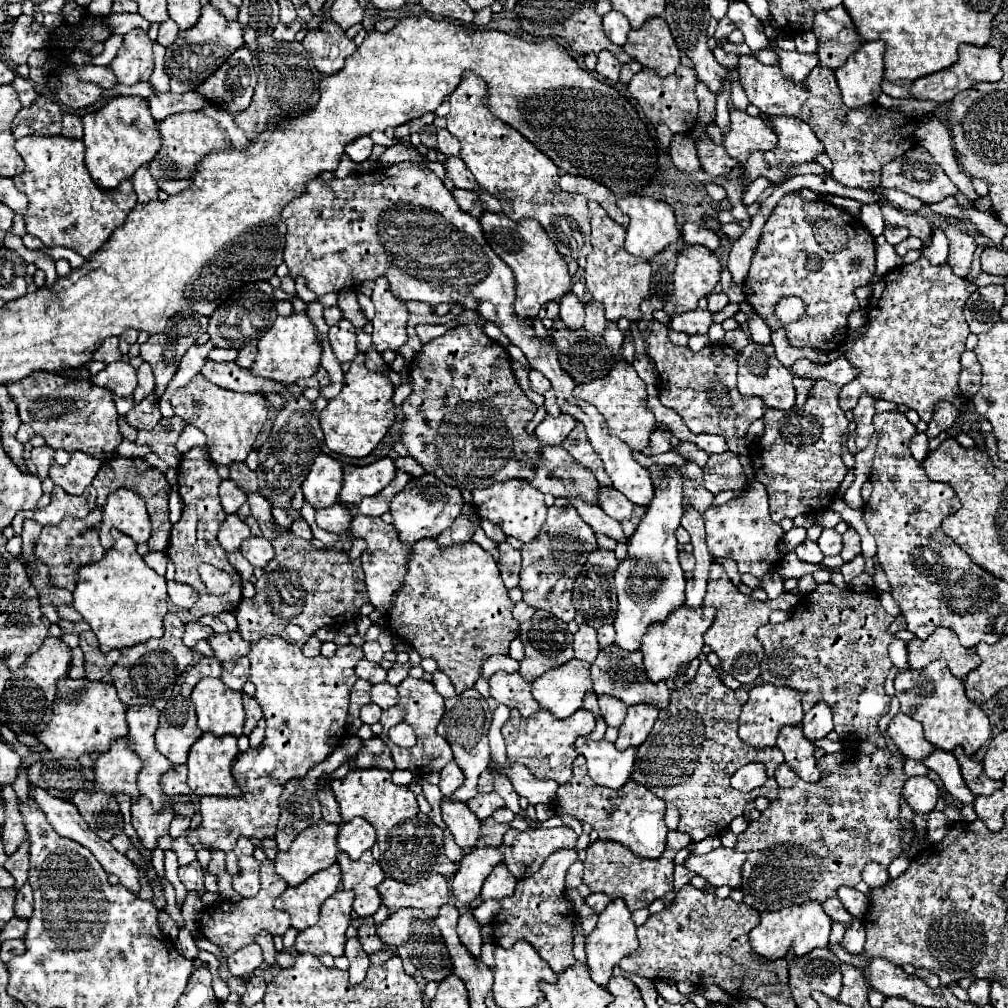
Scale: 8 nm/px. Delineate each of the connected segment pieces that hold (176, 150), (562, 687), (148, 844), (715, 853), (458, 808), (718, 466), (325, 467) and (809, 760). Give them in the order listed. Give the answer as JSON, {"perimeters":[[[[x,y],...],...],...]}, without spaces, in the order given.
{"perimeters":[[[[201,111],[169,115],[167,119],[163,119],[159,123],[159,133],[163,137],[163,145],[161,145],[159,153],[153,157],[153,161],[149,163],[149,171],[151,171],[153,179],[157,179],[157,181],[189,179],[205,155],[209,155],[211,151],[219,151],[219,149],[231,149],[229,135],[219,127],[219,123],[215,119],[203,115]]],[[[571,659],[533,681],[533,697],[557,719],[573,715],[591,689],[591,665]]],[[[139,797],[137,801],[133,801],[131,805],[131,813],[133,813],[133,819],[131,819],[131,825],[135,827],[137,831],[137,837],[139,837],[139,843],[147,849],[147,851],[153,851],[157,849],[157,841],[167,835],[167,829],[169,829],[169,823],[173,821],[173,809],[163,809],[163,811],[155,811],[149,803],[149,799],[145,797]]],[[[719,847],[705,855],[689,855],[689,859],[685,861],[685,867],[705,877],[711,887],[729,885],[737,889],[741,885],[743,861],[745,861],[745,853]]],[[[443,799],[441,801],[441,815],[445,825],[451,829],[455,843],[463,849],[475,849],[477,847],[477,839],[479,839],[479,829],[481,829],[481,821],[475,817],[475,813],[461,801],[451,801],[451,799]]],[[[721,453],[709,455],[707,465],[703,467],[703,485],[707,491],[717,495],[719,491],[743,491],[745,489],[745,475],[743,467],[735,453]]],[[[319,453],[301,489],[305,499],[315,507],[331,507],[337,503],[343,487],[343,463],[335,457]]],[[[789,725],[783,727],[777,739],[777,747],[783,751],[785,755],[785,763],[805,781],[819,781],[821,773],[817,769],[813,751],[815,751],[815,743],[809,741],[799,725]]]]}

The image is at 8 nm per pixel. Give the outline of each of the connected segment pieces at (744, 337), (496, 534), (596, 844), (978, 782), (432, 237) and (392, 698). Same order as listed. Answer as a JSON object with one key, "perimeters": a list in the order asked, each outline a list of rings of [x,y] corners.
{"perimeters":[[[[737,327],[737,329],[725,333],[725,343],[729,343],[735,351],[741,351],[749,343],[749,335],[741,327]]],[[[481,521],[481,527],[485,531],[485,535],[491,539],[491,541],[507,541],[507,537],[501,533],[501,529],[497,525],[493,525],[491,521]]],[[[669,831],[667,835],[667,847],[661,857],[657,859],[643,859],[629,849],[625,849],[621,843],[609,843],[603,839],[593,841],[587,847],[587,859],[585,859],[585,873],[583,883],[591,891],[601,891],[609,895],[609,899],[623,897],[627,901],[629,911],[637,911],[643,907],[649,907],[657,897],[663,897],[667,891],[673,889],[673,857],[677,851],[685,849],[691,843],[691,837],[681,831]]],[[[955,749],[953,751],[955,759],[959,761],[959,767],[961,767],[961,773],[963,773],[963,779],[967,783],[967,787],[971,789],[973,795],[991,795],[993,791],[1001,789],[1003,781],[993,781],[985,775],[983,771],[983,765],[973,761],[971,757],[967,757],[963,753],[963,749]]],[[[399,163],[391,167],[377,167],[371,173],[351,173],[345,179],[313,179],[307,183],[307,191],[293,199],[283,211],[281,219],[287,225],[287,237],[285,237],[285,249],[283,249],[283,261],[289,267],[291,277],[301,275],[311,291],[315,291],[319,297],[325,293],[339,293],[341,289],[347,289],[351,285],[363,283],[363,281],[375,281],[377,277],[385,275],[391,283],[393,295],[405,301],[425,301],[425,303],[463,303],[465,309],[479,311],[485,319],[495,321],[505,337],[519,345],[525,357],[529,359],[529,365],[537,371],[541,371],[553,385],[557,393],[557,403],[561,407],[561,413],[573,415],[585,425],[587,437],[605,463],[605,471],[613,481],[613,487],[619,489],[629,501],[635,505],[649,505],[653,499],[653,481],[645,467],[641,467],[633,457],[631,449],[613,437],[607,429],[607,423],[603,421],[603,415],[587,401],[579,401],[573,397],[575,381],[561,369],[557,361],[557,349],[555,345],[547,345],[541,341],[533,329],[525,327],[513,309],[515,301],[515,277],[513,271],[503,263],[497,253],[487,247],[487,239],[483,237],[481,225],[475,217],[469,213],[463,213],[459,205],[455,205],[455,199],[451,197],[451,191],[443,185],[443,181],[429,169],[419,169],[413,163]]],[[[379,683],[379,685],[373,685],[371,701],[377,703],[381,709],[391,709],[391,707],[395,707],[395,705],[399,703],[397,687],[393,687],[391,683]]]]}

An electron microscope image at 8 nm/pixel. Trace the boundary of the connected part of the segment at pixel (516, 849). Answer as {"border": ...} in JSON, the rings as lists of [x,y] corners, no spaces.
{"border":[[[565,825],[555,829],[509,829],[503,839],[505,865],[517,879],[525,879],[533,875],[553,851],[561,847],[573,849],[575,845],[577,833]]]}

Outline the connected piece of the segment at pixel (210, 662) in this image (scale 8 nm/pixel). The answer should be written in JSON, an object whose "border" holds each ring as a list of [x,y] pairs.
{"border":[[[203,657],[199,663],[195,663],[187,671],[183,685],[181,685],[181,695],[189,697],[193,687],[197,685],[197,681],[201,681],[203,677],[221,677],[221,663],[215,661],[215,657]]]}

